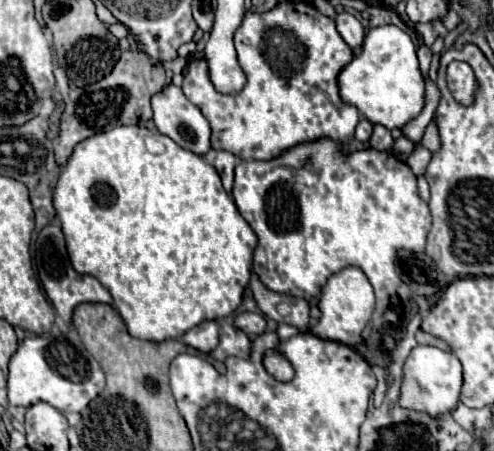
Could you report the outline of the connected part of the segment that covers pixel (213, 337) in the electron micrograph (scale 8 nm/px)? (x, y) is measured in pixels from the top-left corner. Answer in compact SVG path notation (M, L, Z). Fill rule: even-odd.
M203 322L203 324L191 328L189 332L185 332L181 340L199 352L213 352L219 344L219 324Z

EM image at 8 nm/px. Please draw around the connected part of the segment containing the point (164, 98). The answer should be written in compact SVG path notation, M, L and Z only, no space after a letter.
M173 84L165 86L161 92L157 92L153 96L151 108L153 108L153 122L155 122L157 130L161 134L169 136L173 142L177 142L181 148L191 150L193 154L199 154L199 156L203 156L211 148L211 144L209 144L209 136L211 136L209 122L203 118L201 110L185 98L181 88L177 88Z

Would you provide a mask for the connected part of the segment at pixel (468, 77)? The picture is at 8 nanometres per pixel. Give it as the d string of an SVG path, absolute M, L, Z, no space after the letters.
M451 62L447 68L447 86L449 86L449 90L457 102L471 104L477 88L477 81L472 68L465 62Z

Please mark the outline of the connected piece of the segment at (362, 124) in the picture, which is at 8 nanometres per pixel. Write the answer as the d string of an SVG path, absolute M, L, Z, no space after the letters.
M361 118L359 124L357 124L357 128L355 128L355 138L361 140L361 142L367 142L369 136L371 136L371 132L373 132L373 124L367 118Z

